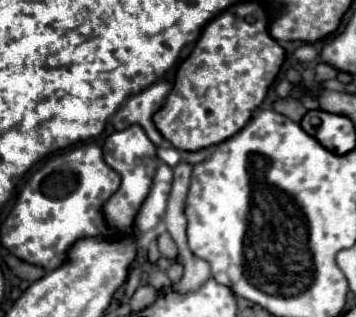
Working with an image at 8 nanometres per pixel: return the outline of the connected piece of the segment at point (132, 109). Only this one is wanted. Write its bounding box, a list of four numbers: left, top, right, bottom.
[112,81,170,147]

